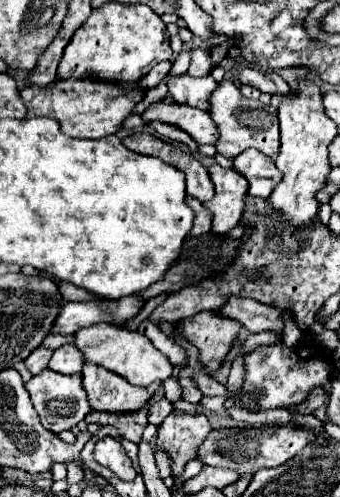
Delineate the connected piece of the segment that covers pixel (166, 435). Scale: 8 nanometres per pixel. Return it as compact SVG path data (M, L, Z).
M172 411L162 425L158 427L156 447L164 449L174 463L174 477L182 473L184 465L194 459L194 451L210 433L210 423L206 415L200 413L186 413L186 411Z

